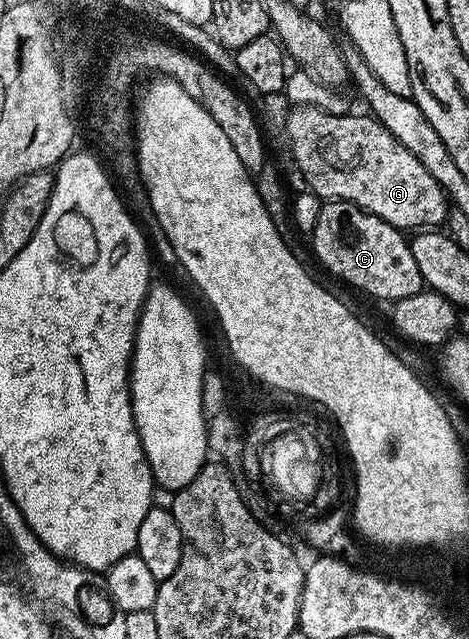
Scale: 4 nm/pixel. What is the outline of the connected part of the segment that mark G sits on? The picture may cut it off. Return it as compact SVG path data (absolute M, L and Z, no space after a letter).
M306 103L290 106L285 116L283 132L289 138L289 151L293 154L296 170L301 171L308 190L315 192L323 201L353 203L367 213L387 221L402 233L413 233L418 229L437 229L448 220L451 203L445 191L423 169L423 164L415 158L415 153L403 149L395 137L372 114L348 115L327 113Z

